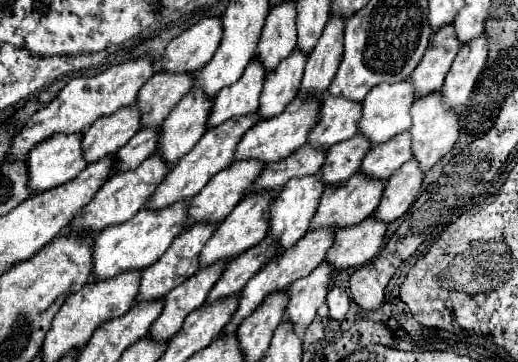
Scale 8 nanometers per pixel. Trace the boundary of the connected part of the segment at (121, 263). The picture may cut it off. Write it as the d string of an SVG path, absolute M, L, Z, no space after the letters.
M177 202L177 206L169 206L169 210L159 210L159 214L145 214L145 208L137 212L129 222L121 226L111 226L101 232L93 240L93 280L109 280L123 272L145 270L155 264L161 254L171 246L173 238L181 234L181 226L185 224L185 202Z

